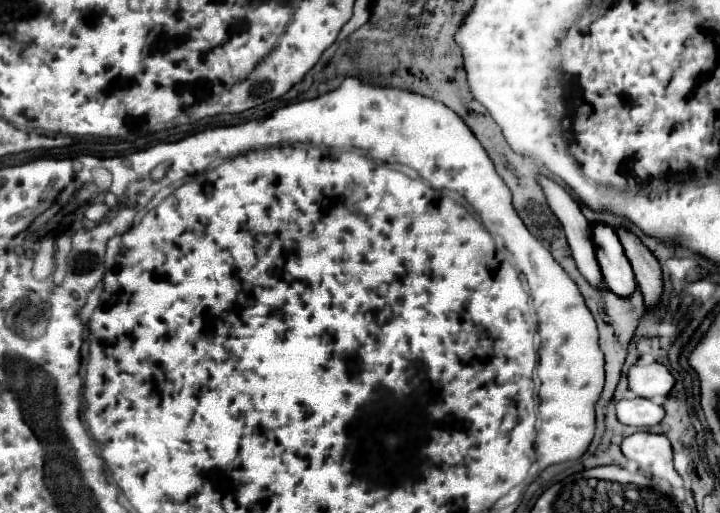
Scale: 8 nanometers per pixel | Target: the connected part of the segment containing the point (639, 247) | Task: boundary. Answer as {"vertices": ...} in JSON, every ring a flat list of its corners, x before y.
{"vertices":[[621,230,619,240,625,248,625,254,633,266,637,286,641,288,643,300,647,308,657,308,663,298,663,272,659,262,653,258,653,254,639,242,637,236,631,232]]}

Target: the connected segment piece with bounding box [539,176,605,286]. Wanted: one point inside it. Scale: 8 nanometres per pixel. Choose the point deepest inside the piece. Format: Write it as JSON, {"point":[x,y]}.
{"point":[578,230]}

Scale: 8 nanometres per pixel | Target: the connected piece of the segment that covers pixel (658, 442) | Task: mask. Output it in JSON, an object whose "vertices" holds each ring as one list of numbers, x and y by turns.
{"vertices":[[635,432,623,440,621,450,625,458,637,462,641,470,649,470,653,476,667,480,675,488,683,486,679,474,673,468,673,450,667,436]]}

